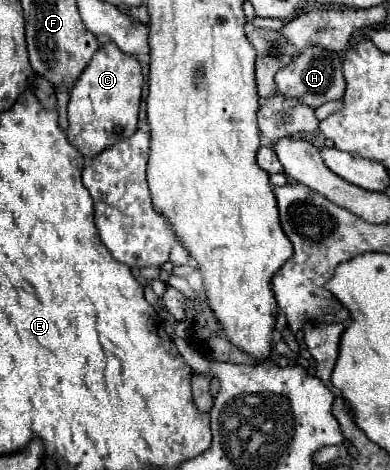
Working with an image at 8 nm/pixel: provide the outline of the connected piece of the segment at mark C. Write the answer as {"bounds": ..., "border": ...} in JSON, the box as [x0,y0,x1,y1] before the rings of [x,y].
{"bounds":[68,43,142,157],"border":[[[104,43],[80,79],[76,81],[74,89],[70,91],[68,103],[68,141],[76,147],[84,157],[96,157],[100,151],[108,149],[110,145],[118,143],[120,139],[128,139],[138,129],[138,109],[142,97],[142,67],[136,57],[122,53],[116,43]]]}

